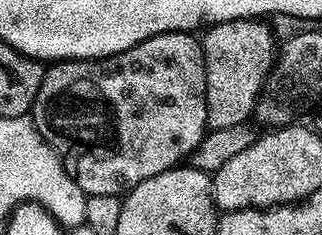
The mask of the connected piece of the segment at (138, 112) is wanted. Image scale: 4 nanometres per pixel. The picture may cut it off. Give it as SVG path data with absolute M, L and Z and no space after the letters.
M163 32L157 36L146 38L138 46L130 50L122 50L113 56L104 56L101 60L62 60L53 63L45 71L44 81L38 90L38 98L34 98L30 119L36 125L38 134L59 154L64 161L68 175L78 182L85 196L94 194L110 194L120 196L138 187L146 178L154 178L158 174L168 172L172 168L183 165L192 153L203 142L205 133L209 131L208 107L206 106L206 66L204 65L204 46L199 39L195 40L192 32Z

